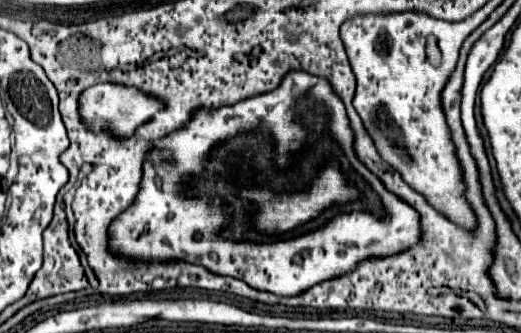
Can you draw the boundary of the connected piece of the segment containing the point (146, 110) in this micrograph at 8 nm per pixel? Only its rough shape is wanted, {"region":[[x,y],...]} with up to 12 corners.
{"region":[[97,84],[81,98],[81,116],[115,136],[135,132],[161,110],[147,94]]}

